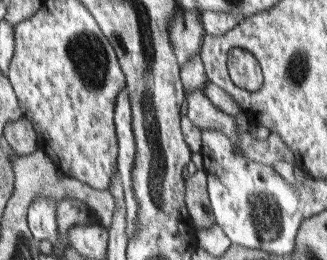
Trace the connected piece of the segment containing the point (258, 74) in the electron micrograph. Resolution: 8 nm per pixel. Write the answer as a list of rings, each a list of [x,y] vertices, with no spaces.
[[[231,48],[227,54],[227,69],[231,81],[241,88],[255,91],[263,84],[264,77],[258,61],[243,48]]]

